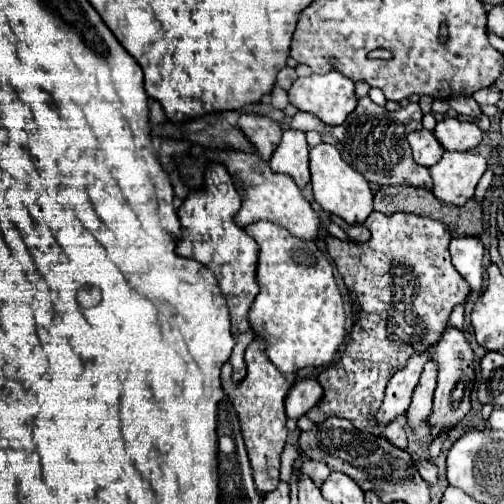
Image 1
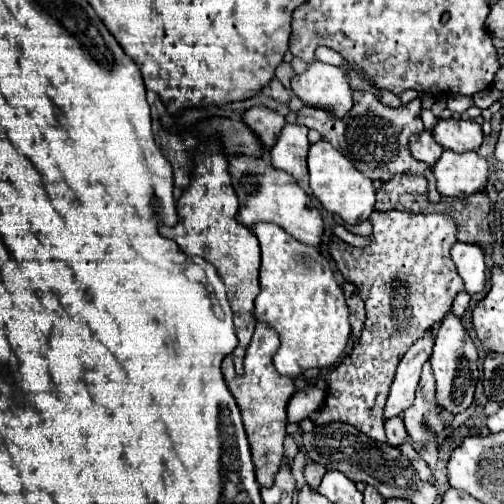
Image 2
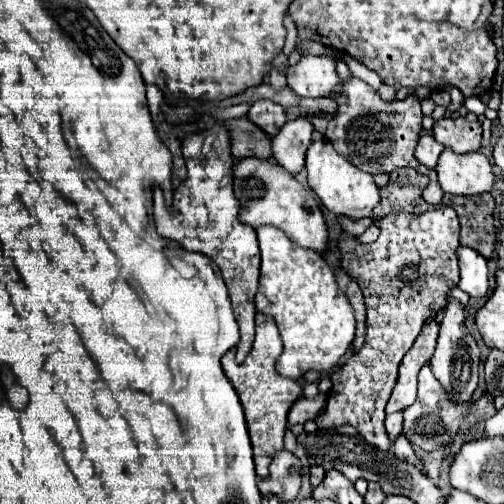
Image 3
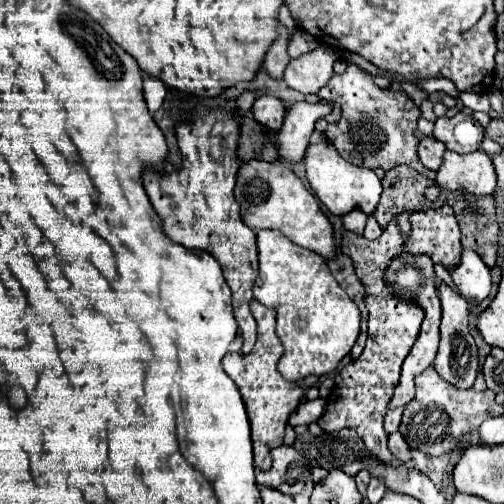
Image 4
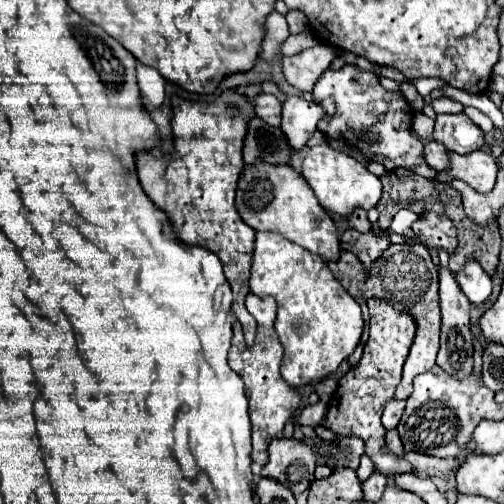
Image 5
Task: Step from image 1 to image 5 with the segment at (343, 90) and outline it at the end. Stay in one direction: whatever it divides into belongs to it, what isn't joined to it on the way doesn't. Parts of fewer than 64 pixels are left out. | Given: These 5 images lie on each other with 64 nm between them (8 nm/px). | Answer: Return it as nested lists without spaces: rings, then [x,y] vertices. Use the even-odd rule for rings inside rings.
[[[316,44],[298,56],[286,56],[282,70],[288,84],[300,92],[312,92],[316,80],[326,72],[336,58],[336,52],[324,44]]]

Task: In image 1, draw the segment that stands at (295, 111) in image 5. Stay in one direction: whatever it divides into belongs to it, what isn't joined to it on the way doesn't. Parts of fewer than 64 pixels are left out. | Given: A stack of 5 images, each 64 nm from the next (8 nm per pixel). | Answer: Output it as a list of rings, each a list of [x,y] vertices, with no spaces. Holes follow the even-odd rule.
[[[286,130],[282,134],[280,146],[276,148],[272,160],[270,160],[272,172],[288,174],[294,178],[298,188],[304,188],[310,182],[308,172],[308,144],[306,134],[296,130]]]

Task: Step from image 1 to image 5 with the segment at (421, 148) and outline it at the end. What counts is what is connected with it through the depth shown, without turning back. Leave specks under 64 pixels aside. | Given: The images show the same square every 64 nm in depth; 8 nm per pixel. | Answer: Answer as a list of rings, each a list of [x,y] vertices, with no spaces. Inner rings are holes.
[[[430,140],[424,144],[424,160],[436,172],[442,172],[444,168],[448,168],[448,150],[442,144],[438,144],[436,140]]]

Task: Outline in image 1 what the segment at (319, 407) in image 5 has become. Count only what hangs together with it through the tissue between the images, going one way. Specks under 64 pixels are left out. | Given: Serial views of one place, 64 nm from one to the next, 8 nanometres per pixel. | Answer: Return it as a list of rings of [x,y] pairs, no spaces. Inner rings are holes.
[[[306,378],[296,382],[286,398],[286,414],[288,418],[298,420],[310,408],[314,408],[322,398],[322,386],[314,378]]]

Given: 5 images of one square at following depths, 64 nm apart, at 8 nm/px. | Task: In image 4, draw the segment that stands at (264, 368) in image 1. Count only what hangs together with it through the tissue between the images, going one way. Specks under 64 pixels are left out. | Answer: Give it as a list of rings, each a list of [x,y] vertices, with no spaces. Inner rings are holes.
[[[252,300],[252,314],[258,322],[258,340],[248,356],[240,356],[242,348],[242,336],[238,334],[236,340],[230,344],[226,356],[222,358],[222,366],[226,374],[236,382],[240,388],[242,400],[246,404],[246,412],[250,418],[250,430],[252,430],[252,444],[254,444],[254,464],[260,470],[266,470],[272,464],[270,450],[282,444],[284,428],[288,422],[288,416],[298,408],[298,404],[304,398],[304,390],[296,382],[288,382],[280,376],[276,370],[276,364],[282,356],[282,344],[276,336],[276,312],[262,306],[260,302]]]

